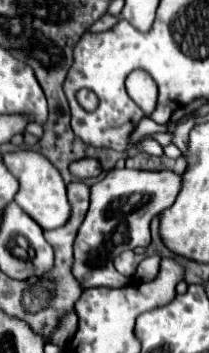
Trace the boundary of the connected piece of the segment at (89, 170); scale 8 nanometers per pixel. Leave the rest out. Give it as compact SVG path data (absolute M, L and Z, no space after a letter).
M82 158L78 162L72 162L70 164L70 172L80 178L80 180L86 180L86 178L96 178L102 174L102 166L98 160L94 158Z

